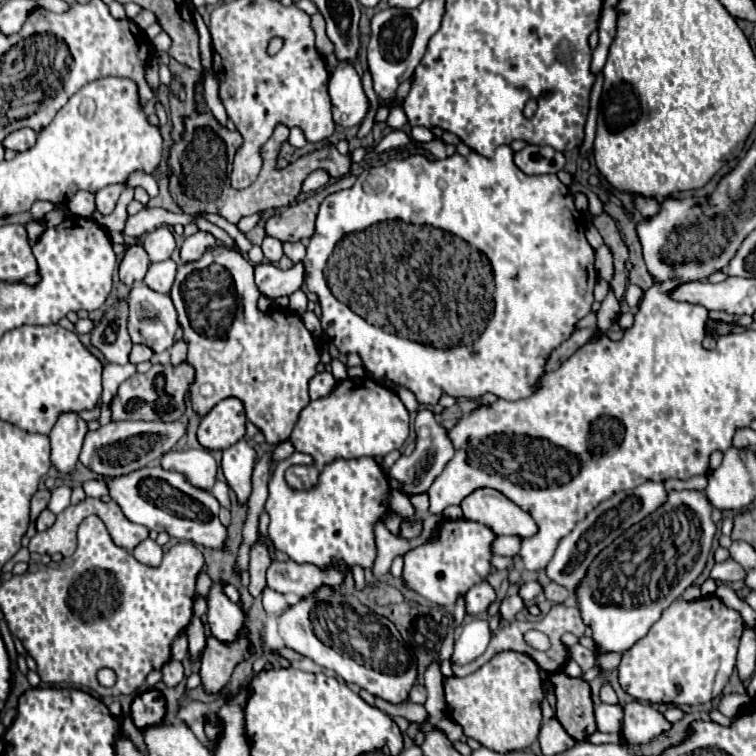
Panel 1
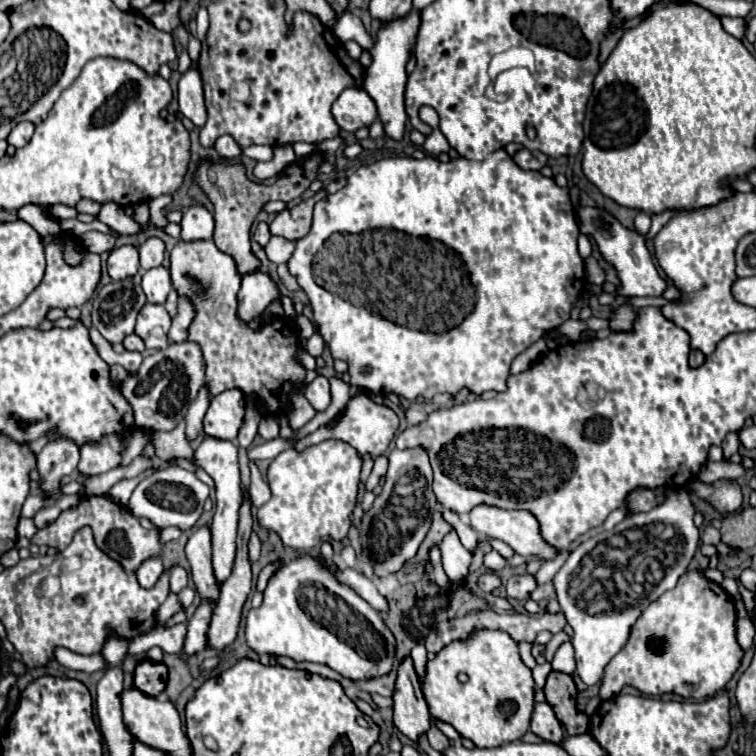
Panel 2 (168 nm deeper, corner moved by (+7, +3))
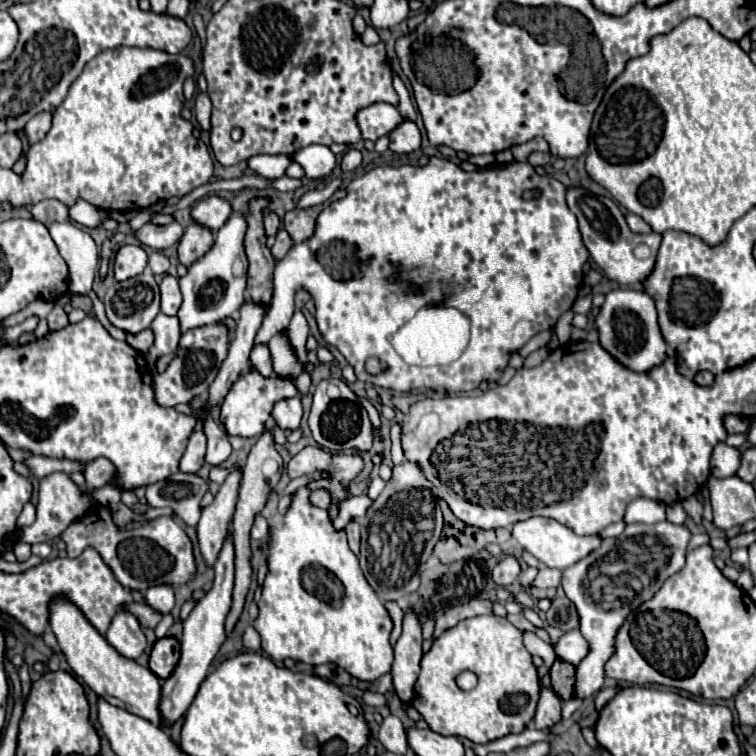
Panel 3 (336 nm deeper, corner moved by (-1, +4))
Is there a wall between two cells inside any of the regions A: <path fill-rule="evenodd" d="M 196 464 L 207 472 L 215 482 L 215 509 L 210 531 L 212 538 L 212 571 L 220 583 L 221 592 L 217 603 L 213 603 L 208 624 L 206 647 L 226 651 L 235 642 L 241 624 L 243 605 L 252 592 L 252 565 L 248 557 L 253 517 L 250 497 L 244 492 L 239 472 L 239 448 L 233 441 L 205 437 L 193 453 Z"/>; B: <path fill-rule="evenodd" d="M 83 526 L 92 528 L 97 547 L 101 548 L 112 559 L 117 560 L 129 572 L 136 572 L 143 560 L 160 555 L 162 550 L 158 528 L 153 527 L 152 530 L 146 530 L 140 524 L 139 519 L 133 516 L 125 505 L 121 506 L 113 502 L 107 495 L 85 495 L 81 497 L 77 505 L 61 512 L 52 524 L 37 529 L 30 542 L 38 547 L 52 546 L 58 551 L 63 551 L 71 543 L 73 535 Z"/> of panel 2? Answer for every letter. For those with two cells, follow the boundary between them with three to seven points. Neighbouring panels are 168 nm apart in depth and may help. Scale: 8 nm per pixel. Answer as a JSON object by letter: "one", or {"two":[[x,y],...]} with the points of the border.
{"A":{"two":[[245,493],[238,509],[235,561],[228,576],[220,583]]},"B":"one"}

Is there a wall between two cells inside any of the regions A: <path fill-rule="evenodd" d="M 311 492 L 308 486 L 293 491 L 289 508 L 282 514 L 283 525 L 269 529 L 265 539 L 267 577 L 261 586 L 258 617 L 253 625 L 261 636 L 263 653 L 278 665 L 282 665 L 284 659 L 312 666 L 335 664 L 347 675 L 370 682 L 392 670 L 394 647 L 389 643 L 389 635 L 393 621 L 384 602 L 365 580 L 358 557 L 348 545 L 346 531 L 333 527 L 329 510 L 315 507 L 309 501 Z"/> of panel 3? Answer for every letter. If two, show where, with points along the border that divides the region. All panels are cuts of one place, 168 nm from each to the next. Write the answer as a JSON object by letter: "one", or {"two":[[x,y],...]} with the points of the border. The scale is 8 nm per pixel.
{"A":"one"}

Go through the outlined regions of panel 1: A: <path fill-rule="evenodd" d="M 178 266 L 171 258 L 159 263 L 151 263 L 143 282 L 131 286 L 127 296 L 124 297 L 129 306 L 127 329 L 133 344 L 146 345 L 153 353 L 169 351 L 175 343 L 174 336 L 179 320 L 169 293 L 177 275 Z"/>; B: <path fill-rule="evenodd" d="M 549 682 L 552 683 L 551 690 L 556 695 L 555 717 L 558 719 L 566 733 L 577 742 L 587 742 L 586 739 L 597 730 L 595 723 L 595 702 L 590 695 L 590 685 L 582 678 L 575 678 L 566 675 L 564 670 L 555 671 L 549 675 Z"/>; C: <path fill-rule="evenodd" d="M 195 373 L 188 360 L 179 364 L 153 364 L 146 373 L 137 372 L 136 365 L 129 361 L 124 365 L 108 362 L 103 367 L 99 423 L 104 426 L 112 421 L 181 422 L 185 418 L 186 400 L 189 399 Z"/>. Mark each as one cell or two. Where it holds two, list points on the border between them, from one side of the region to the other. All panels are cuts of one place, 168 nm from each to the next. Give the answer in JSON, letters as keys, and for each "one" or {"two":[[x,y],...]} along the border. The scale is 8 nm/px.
{"A":{"two":[[142,283],[158,293],[168,295]]},"B":"one","C":{"two":[[136,372],[118,387],[108,405],[113,420]]}}

